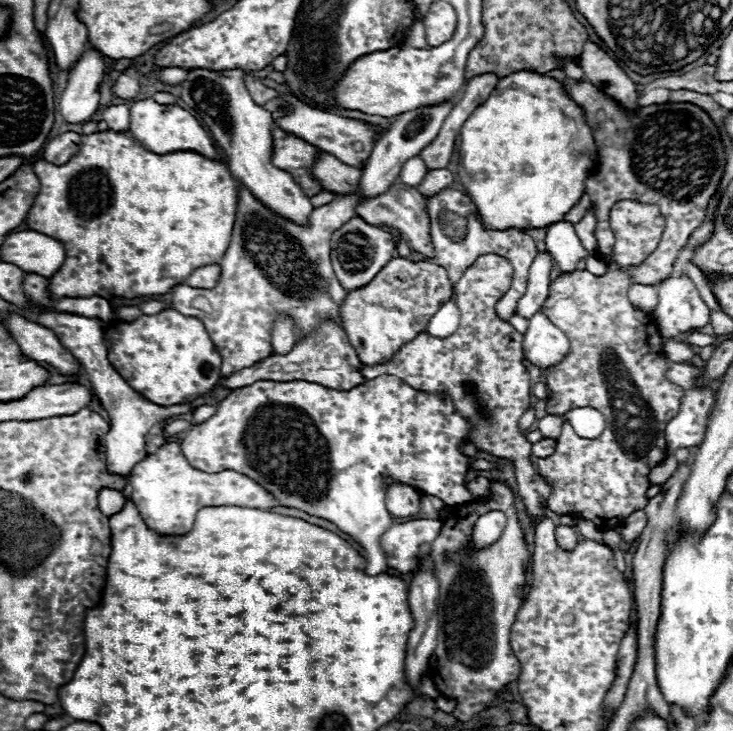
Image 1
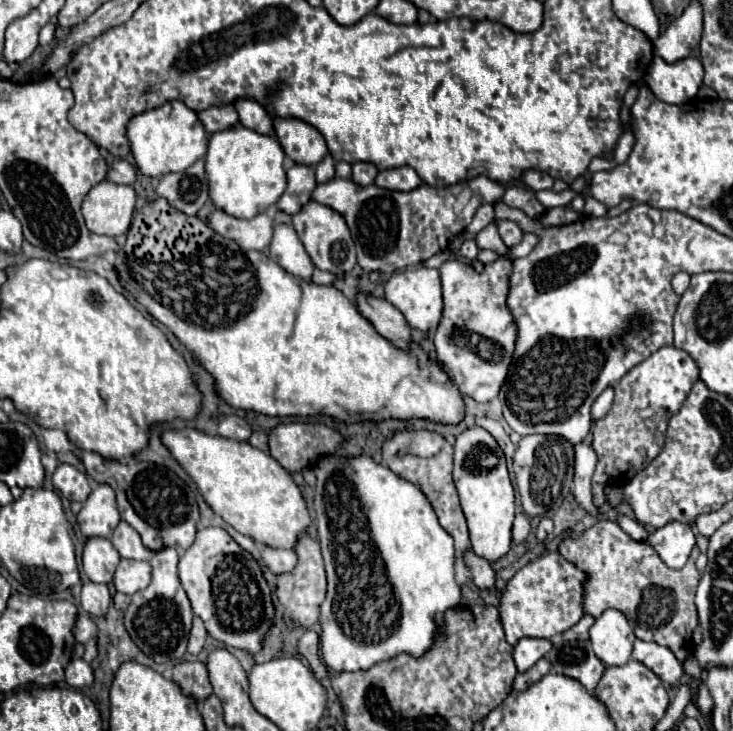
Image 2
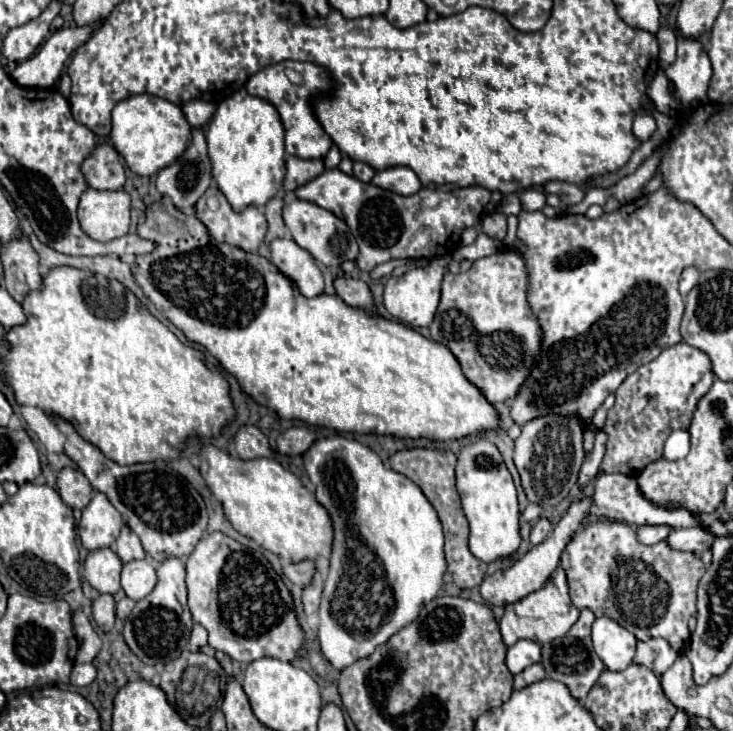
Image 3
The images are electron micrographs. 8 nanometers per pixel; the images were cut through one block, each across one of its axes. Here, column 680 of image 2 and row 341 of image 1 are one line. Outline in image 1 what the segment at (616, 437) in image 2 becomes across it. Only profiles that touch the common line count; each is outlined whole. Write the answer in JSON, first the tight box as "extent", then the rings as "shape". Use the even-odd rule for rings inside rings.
{"extent":[340,258,452,366],"shape":[[[392,258],[368,286],[350,290],[340,306],[340,320],[364,366],[386,362],[404,342],[424,332],[430,318],[452,296],[446,270],[432,262]]]}

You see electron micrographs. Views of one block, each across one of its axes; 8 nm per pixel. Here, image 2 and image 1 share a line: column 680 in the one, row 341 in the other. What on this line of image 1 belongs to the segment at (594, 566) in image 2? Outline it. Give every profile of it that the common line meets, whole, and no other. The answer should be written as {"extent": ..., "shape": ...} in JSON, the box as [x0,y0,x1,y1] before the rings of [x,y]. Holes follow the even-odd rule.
{"extent":[536,200,682,530],"shape":[[[622,200],[610,210],[610,224],[616,236],[612,254],[616,266],[606,264],[604,276],[594,276],[588,270],[562,274],[550,284],[550,294],[542,306],[542,312],[570,342],[568,354],[556,366],[544,370],[548,386],[546,412],[562,416],[574,408],[588,406],[604,414],[606,428],[598,438],[586,440],[564,422],[556,452],[536,460],[536,470],[552,486],[548,508],[558,516],[578,514],[602,530],[614,528],[634,510],[646,508],[646,492],[652,486],[648,474],[666,460],[664,430],[678,414],[682,398],[682,390],[664,376],[668,360],[662,356],[660,332],[648,314],[628,302],[626,294],[632,282],[620,270],[638,266],[656,250],[664,232],[664,218],[652,204]],[[612,346],[622,354],[598,354],[604,350],[614,352]]]}

